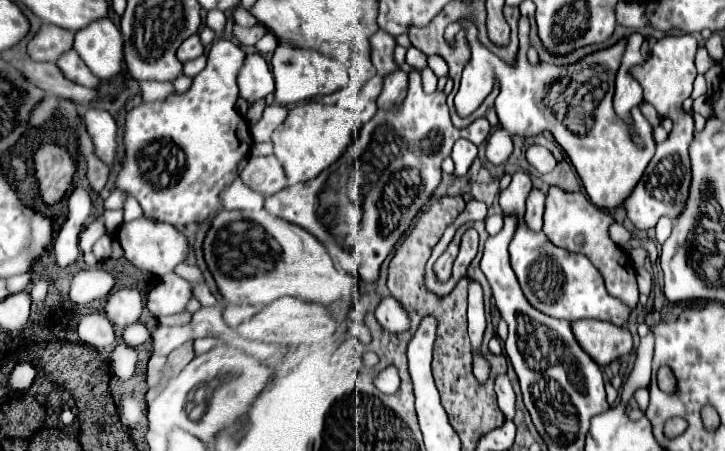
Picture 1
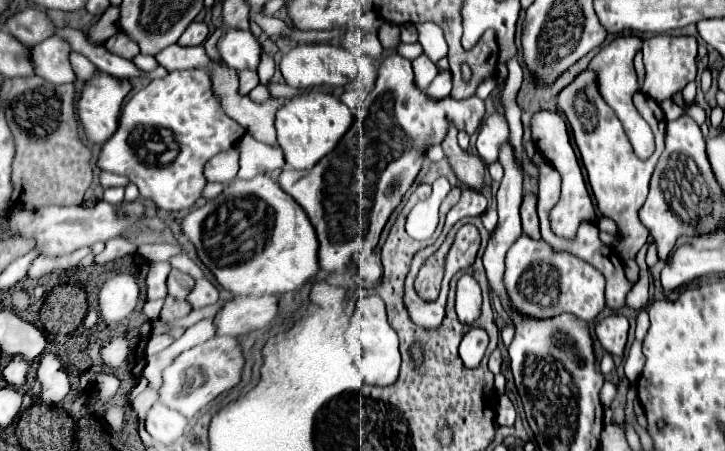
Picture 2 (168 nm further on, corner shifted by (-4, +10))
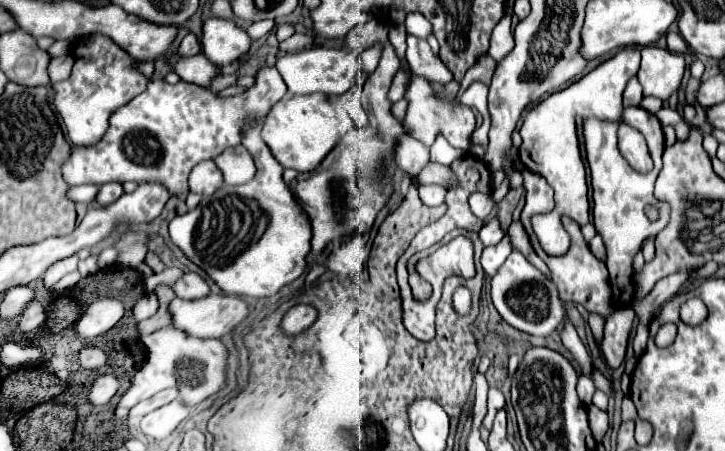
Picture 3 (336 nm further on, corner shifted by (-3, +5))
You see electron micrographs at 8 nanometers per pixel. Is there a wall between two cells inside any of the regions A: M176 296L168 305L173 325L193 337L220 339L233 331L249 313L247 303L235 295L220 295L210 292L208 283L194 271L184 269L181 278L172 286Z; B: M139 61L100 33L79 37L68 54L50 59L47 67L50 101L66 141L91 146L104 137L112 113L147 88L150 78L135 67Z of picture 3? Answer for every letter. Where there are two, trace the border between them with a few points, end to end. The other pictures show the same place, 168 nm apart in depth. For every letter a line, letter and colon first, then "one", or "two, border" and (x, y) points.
A: two, border (209, 291), (206, 295), (193, 299), (183, 299), (175, 296)
B: two, border (68, 54), (73, 57), (71, 74), (62, 80), (50, 83)

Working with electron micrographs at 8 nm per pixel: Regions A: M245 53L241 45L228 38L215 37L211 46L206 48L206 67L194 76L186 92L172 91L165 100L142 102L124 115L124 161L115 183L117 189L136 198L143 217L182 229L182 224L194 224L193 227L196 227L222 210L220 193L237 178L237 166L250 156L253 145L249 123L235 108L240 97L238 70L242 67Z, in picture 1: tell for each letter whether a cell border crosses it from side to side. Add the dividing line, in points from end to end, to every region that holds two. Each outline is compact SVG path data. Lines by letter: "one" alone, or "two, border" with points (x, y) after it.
A: one

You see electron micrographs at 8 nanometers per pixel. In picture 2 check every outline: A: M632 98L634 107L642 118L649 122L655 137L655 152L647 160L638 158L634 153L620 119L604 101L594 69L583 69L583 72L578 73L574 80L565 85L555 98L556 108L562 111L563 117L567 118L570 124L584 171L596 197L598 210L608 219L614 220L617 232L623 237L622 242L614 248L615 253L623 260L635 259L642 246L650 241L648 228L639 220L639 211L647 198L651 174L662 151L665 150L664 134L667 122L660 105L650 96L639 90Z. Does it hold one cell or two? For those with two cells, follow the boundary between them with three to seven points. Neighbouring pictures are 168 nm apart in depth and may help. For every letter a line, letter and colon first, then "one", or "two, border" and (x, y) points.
A: one

